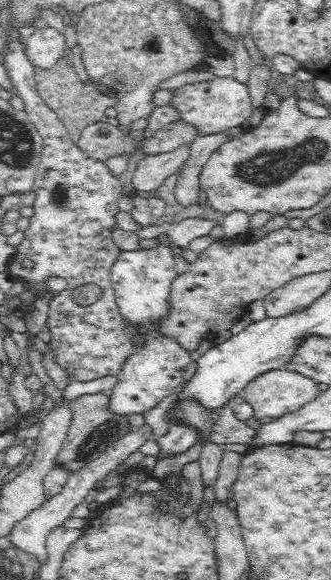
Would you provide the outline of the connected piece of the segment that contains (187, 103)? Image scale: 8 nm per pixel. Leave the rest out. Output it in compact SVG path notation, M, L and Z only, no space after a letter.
M233 76L213 78L210 82L195 82L173 89L173 98L169 104L179 112L181 120L197 129L197 134L219 132L227 128L243 129L255 110L247 85L240 83Z

